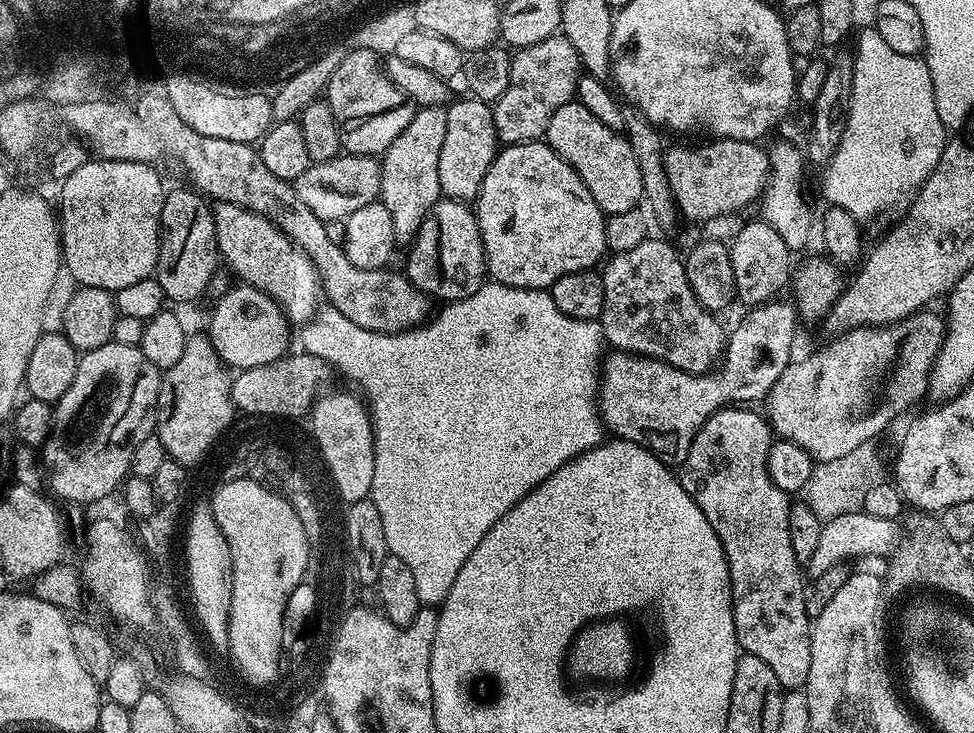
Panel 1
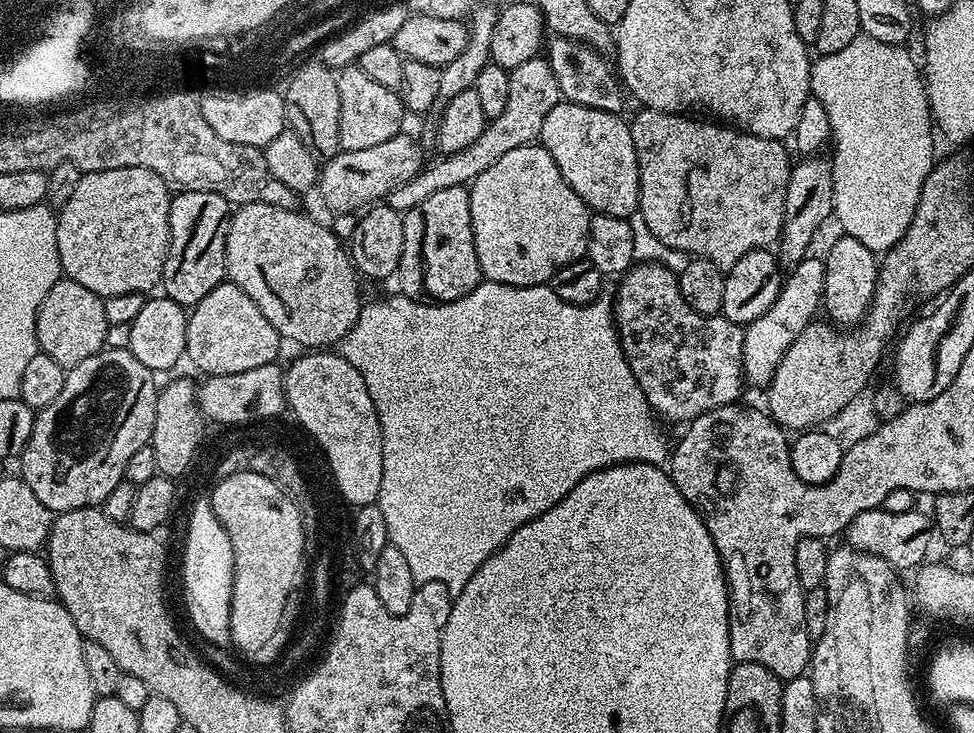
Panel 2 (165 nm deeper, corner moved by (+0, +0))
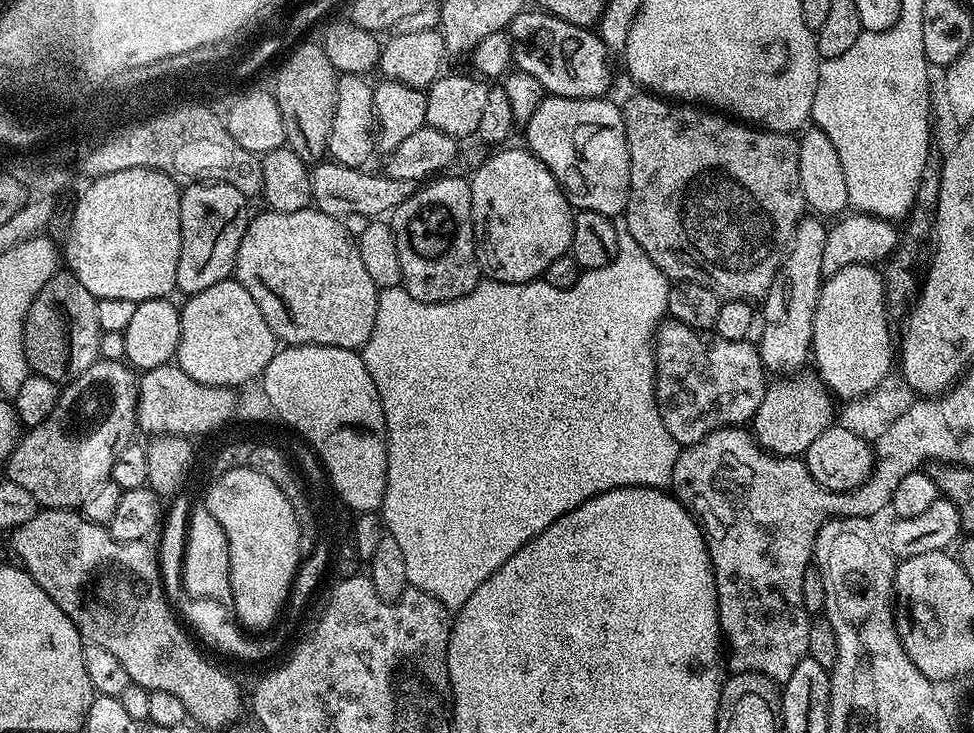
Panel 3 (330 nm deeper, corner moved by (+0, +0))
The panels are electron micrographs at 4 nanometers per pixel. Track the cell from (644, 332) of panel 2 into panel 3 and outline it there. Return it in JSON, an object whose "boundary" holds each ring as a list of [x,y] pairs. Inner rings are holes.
{"boundary":[[[675,322],[661,323],[657,333],[656,401],[660,406],[662,420],[666,422],[666,430],[670,430],[676,443],[681,446],[702,442],[719,428],[747,425],[758,410],[766,387],[766,369],[760,361],[760,349],[755,343],[719,338],[703,340],[700,336],[703,335],[697,329]]]}

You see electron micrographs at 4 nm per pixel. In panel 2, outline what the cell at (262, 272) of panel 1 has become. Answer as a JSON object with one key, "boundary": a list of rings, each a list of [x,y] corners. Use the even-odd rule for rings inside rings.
{"boundary":[[[242,204],[231,213],[228,222],[228,233],[226,234],[226,258],[224,259],[224,270],[227,279],[242,289],[250,299],[266,314],[266,322],[274,326],[274,330],[285,341],[293,340],[296,344],[301,344],[304,350],[324,350],[329,346],[339,345],[341,338],[358,322],[362,299],[360,300],[360,284],[356,265],[352,263],[352,258],[347,247],[340,245],[340,240],[324,224],[319,224],[316,220],[311,220],[308,216],[303,216],[300,210],[282,210],[282,206],[270,206],[269,204]]]}

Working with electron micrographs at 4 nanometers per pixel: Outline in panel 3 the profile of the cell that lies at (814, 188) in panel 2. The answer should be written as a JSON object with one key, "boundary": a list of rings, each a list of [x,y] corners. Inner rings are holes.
{"boundary":[[[820,218],[801,220],[784,267],[776,277],[768,295],[762,301],[764,307],[764,329],[760,332],[758,347],[760,361],[769,373],[777,372],[777,377],[788,378],[812,356],[812,331],[814,330],[814,310],[818,306],[820,288],[825,282],[822,257],[826,250],[828,228]]]}

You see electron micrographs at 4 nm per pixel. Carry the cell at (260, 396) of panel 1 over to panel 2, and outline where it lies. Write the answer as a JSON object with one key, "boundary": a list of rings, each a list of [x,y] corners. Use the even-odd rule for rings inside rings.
{"boundary":[[[279,363],[254,366],[254,370],[242,370],[242,374],[222,374],[207,377],[198,388],[200,411],[207,418],[214,418],[223,426],[229,424],[251,425],[255,416],[276,416],[286,408],[284,372]]]}

